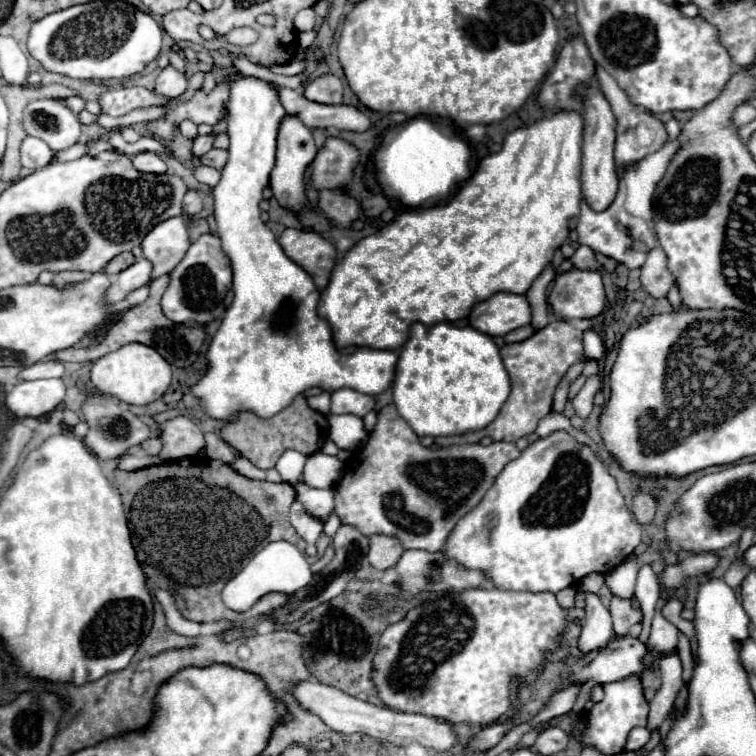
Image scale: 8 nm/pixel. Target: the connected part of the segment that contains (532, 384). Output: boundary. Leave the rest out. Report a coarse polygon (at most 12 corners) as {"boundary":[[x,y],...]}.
{"boundary":[[550,315],[548,327],[500,349],[512,393],[496,421],[438,447],[510,441],[536,431],[582,331]]}

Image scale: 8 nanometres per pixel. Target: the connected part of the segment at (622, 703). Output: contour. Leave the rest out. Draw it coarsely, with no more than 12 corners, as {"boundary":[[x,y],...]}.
{"boundary":[[640,677],[606,683],[604,699],[576,717],[582,747],[618,755],[648,725]]}

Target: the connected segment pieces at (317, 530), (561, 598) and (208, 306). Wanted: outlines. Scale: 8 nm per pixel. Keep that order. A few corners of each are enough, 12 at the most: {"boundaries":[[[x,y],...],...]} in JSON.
{"boundaries":[[[294,501],[290,523],[306,543],[320,537],[322,521]],[[566,587],[556,593],[560,607],[574,607],[576,589]],[[202,235],[170,275],[164,315],[204,327],[224,315],[232,265]]]}

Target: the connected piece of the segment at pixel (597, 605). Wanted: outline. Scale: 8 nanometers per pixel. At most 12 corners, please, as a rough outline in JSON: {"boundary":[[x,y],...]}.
{"boundary":[[584,593],[586,617],[578,645],[584,653],[612,637],[610,611],[596,593]]}

